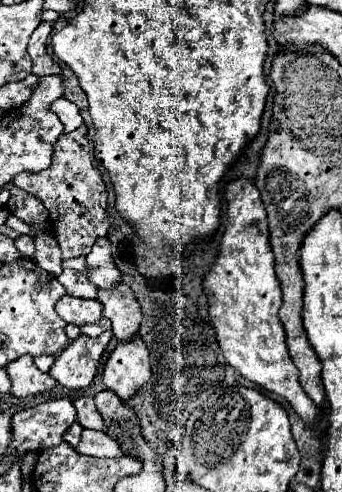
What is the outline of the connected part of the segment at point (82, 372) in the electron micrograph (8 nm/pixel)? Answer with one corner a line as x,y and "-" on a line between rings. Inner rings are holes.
106,330
100,338
88,338
80,334
56,358
54,366
50,368
50,374
70,390
90,386
110,338
112,338
110,330

